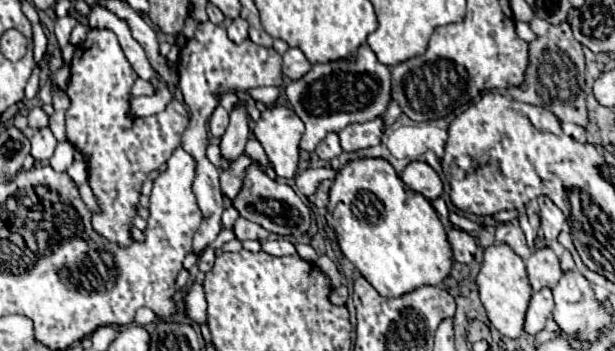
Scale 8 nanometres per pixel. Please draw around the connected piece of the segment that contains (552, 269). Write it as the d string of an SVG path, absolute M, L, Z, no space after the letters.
M550 247L536 249L530 255L530 259L526 261L526 269L528 269L532 291L540 291L542 287L552 289L562 277L560 261L558 261L556 253Z

